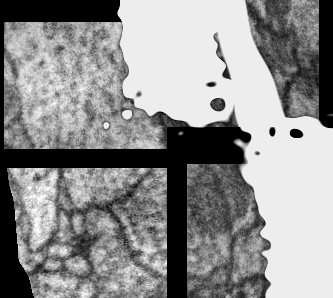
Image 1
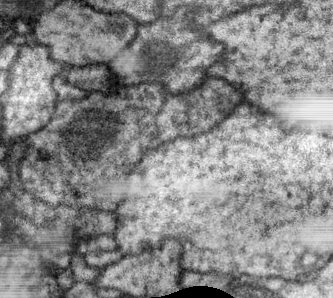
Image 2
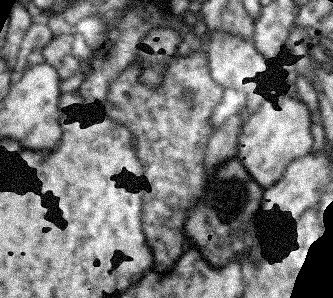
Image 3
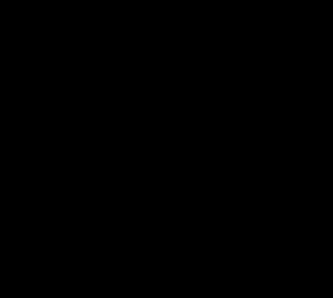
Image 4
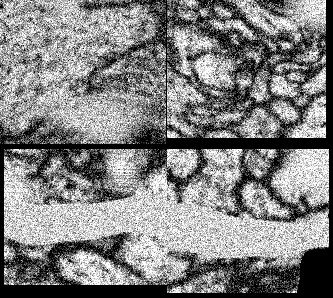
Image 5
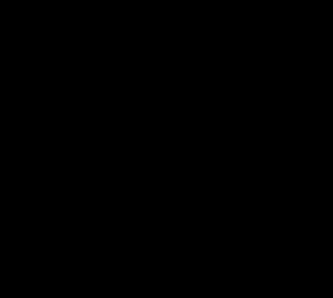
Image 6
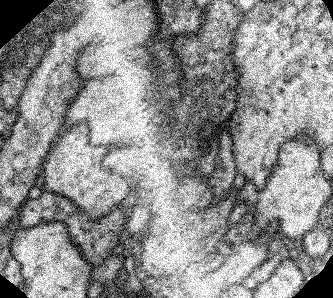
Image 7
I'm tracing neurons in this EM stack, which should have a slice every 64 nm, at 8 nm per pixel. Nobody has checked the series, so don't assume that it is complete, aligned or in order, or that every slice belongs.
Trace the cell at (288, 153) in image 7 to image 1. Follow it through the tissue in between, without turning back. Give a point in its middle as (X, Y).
(38, 181)

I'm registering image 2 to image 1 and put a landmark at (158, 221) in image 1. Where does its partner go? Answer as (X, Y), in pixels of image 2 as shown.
(76, 178)

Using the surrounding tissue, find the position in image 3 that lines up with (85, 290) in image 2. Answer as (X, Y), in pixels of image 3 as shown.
(42, 37)

